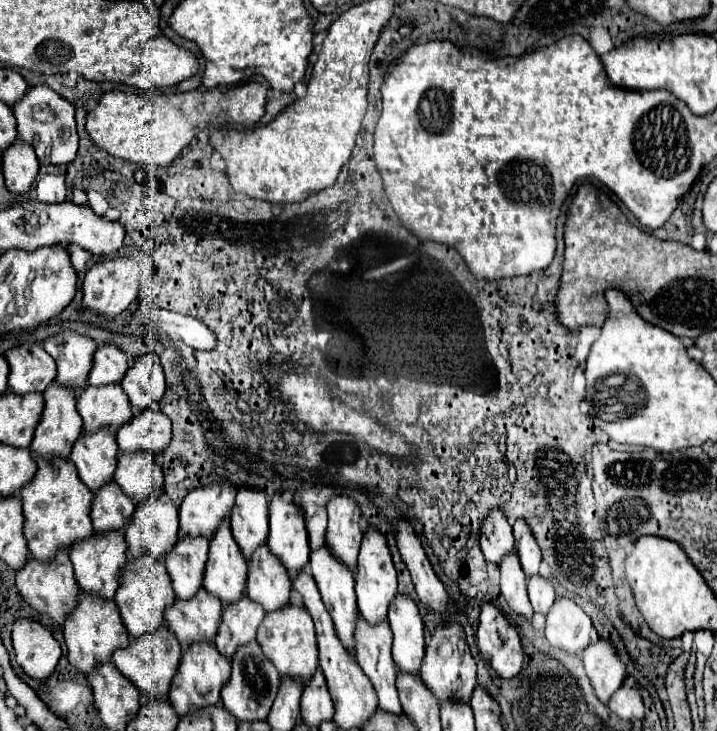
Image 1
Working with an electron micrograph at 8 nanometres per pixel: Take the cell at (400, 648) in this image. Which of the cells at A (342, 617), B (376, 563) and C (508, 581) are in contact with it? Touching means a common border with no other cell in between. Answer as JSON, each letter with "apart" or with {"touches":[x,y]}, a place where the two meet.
{"A":"apart","B":{"touches":[390,603]},"C":"apart"}

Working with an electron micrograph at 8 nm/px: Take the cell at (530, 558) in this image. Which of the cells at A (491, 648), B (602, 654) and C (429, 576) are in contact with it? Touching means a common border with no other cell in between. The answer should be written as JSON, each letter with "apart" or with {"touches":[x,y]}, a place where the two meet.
{"A":"apart","B":"apart","C":"apart"}

